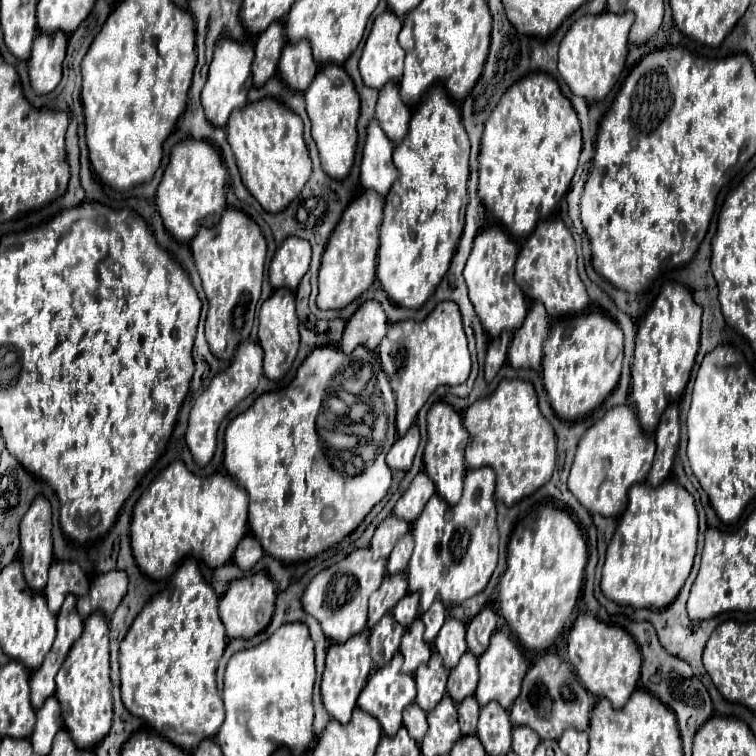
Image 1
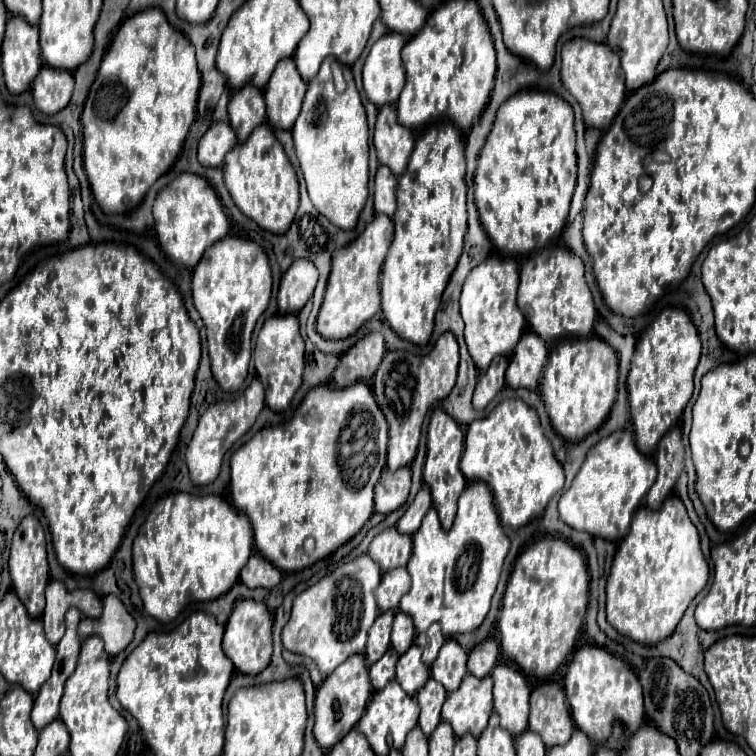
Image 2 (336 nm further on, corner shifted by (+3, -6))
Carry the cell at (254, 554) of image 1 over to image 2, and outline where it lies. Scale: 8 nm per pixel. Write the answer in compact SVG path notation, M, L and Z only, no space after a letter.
M254 554L242 568L240 580L248 588L274 588L282 580L282 572L274 564L270 564L270 560L266 560L264 556Z

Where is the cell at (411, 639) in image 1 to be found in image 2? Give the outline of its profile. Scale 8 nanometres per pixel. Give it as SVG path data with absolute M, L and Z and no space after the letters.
M412 644L412 648L406 650L396 664L396 680L410 696L414 696L422 688L422 684L430 678L430 670L420 660L420 656L422 656L420 646Z

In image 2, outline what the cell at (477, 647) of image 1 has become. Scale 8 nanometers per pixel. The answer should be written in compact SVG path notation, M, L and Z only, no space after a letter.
M488 638L488 640L484 640L482 644L478 644L470 650L468 670L476 678L484 678L484 676L490 674L496 660L498 660L498 644L496 644L494 638Z

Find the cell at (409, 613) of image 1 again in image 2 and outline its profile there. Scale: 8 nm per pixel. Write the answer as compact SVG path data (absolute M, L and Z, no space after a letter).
M398 612L394 616L394 626L392 626L392 648L402 654L406 652L416 636L416 628L414 628L414 620L410 620L410 616L406 616L404 612Z

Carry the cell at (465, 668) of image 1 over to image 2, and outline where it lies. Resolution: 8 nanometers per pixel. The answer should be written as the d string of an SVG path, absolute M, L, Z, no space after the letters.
M466 674L462 684L446 696L442 708L442 720L448 722L456 736L466 732L476 738L486 728L492 712L492 678L476 678Z

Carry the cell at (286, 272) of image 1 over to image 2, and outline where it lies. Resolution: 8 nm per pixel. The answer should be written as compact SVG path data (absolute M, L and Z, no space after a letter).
M296 260L278 286L278 312L298 312L308 302L318 280L318 270L308 260Z

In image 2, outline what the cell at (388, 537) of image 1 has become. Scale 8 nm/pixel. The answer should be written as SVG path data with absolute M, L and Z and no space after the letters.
M396 528L382 530L368 548L370 558L380 564L382 572L406 566L410 552L412 552L412 536L400 534Z

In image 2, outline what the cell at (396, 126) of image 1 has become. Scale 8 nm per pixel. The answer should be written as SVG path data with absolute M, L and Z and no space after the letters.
M386 104L380 108L374 130L374 146L380 164L390 166L394 174L402 174L408 164L408 156L414 148L414 134L410 128L398 124L396 108Z

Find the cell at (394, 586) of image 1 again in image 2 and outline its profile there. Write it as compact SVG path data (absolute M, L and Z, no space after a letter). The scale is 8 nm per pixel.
M382 612L376 622L372 624L368 632L368 644L366 644L366 662L374 664L388 648L390 648L390 630L392 630L392 620L396 612Z

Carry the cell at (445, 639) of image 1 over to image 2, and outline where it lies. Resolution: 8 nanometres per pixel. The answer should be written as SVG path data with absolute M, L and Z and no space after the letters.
M448 638L438 652L438 658L430 666L432 678L440 682L448 692L456 690L466 674L466 660L466 650L454 638Z

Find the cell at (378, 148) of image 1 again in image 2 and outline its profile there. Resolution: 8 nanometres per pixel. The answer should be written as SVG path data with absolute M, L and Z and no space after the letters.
M380 164L376 170L374 178L374 210L376 214L386 214L392 216L396 210L396 186L398 186L398 176L394 172Z

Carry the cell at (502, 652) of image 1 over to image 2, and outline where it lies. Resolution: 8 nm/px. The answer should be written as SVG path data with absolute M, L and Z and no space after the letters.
M498 664L490 672L494 680L494 710L500 714L500 724L518 736L528 726L530 686L526 678L508 664Z

